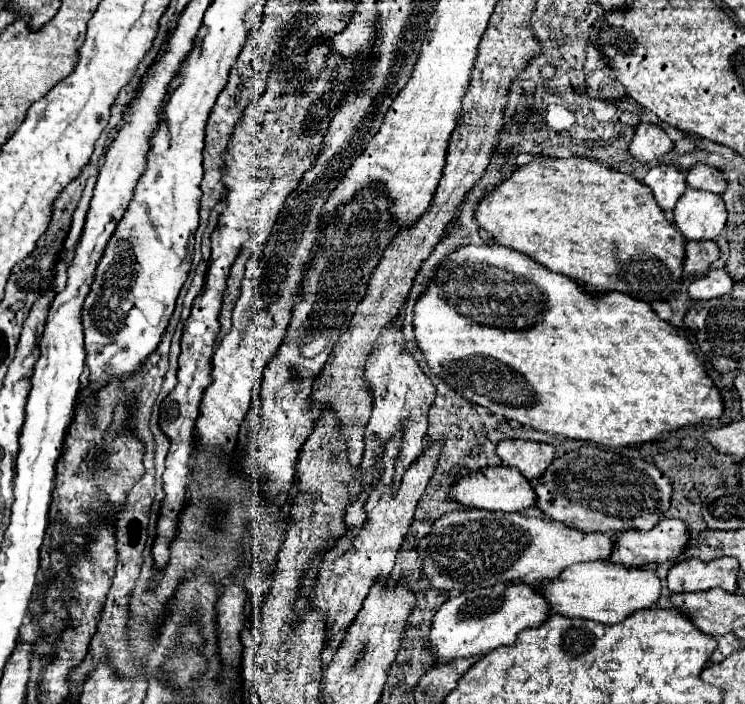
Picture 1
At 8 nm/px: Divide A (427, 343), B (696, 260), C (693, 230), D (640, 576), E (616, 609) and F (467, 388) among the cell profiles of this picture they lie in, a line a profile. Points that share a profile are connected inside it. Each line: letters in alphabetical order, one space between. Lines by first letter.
A F
B
C
D E

